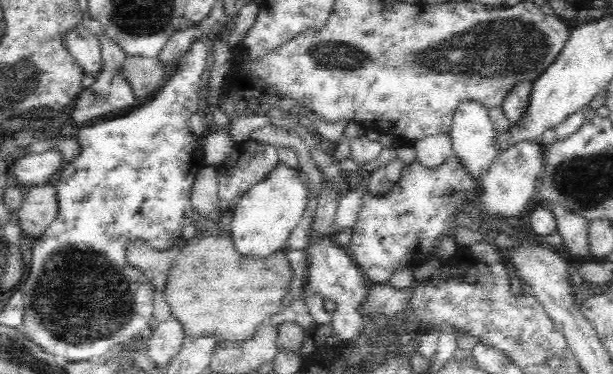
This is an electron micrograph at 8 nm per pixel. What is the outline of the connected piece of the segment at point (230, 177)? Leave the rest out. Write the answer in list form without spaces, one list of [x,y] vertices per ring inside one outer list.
[[[251,140],[236,143],[232,157],[217,166],[219,169],[218,184],[218,208],[219,214],[230,214],[237,206],[239,200],[249,192],[251,188],[267,180],[275,170],[279,170],[283,165],[279,158],[279,146],[275,143],[252,143]]]

